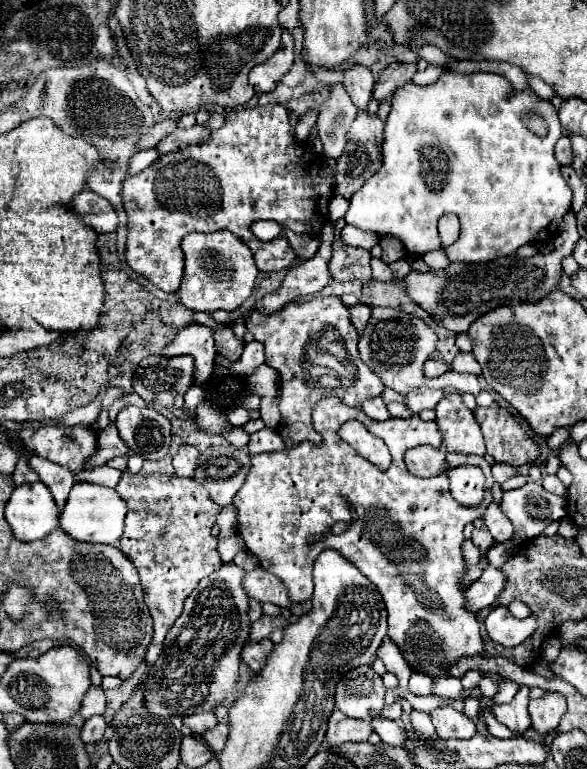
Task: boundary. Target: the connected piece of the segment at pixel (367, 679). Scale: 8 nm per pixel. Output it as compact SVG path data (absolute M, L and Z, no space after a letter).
M360 666L346 672L336 686L336 708L350 718L372 720L384 708L382 678L370 668Z

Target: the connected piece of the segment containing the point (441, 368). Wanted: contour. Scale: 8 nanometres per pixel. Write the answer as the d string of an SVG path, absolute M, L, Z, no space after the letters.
M428 360L424 364L424 374L428 378L436 378L436 376L442 376L444 372L448 372L448 364L444 364L442 360Z

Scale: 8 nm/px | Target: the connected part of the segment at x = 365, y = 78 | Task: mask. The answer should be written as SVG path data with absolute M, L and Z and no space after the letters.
M350 64L344 70L344 80L342 80L346 92L352 98L352 104L360 110L366 110L368 100L372 98L372 86L374 86L374 76L366 66L360 64Z

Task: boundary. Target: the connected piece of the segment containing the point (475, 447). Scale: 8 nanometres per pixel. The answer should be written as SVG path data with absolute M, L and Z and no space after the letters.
M450 392L438 402L436 424L440 424L440 432L444 432L444 444L440 446L444 452L486 454L480 426L458 392Z

